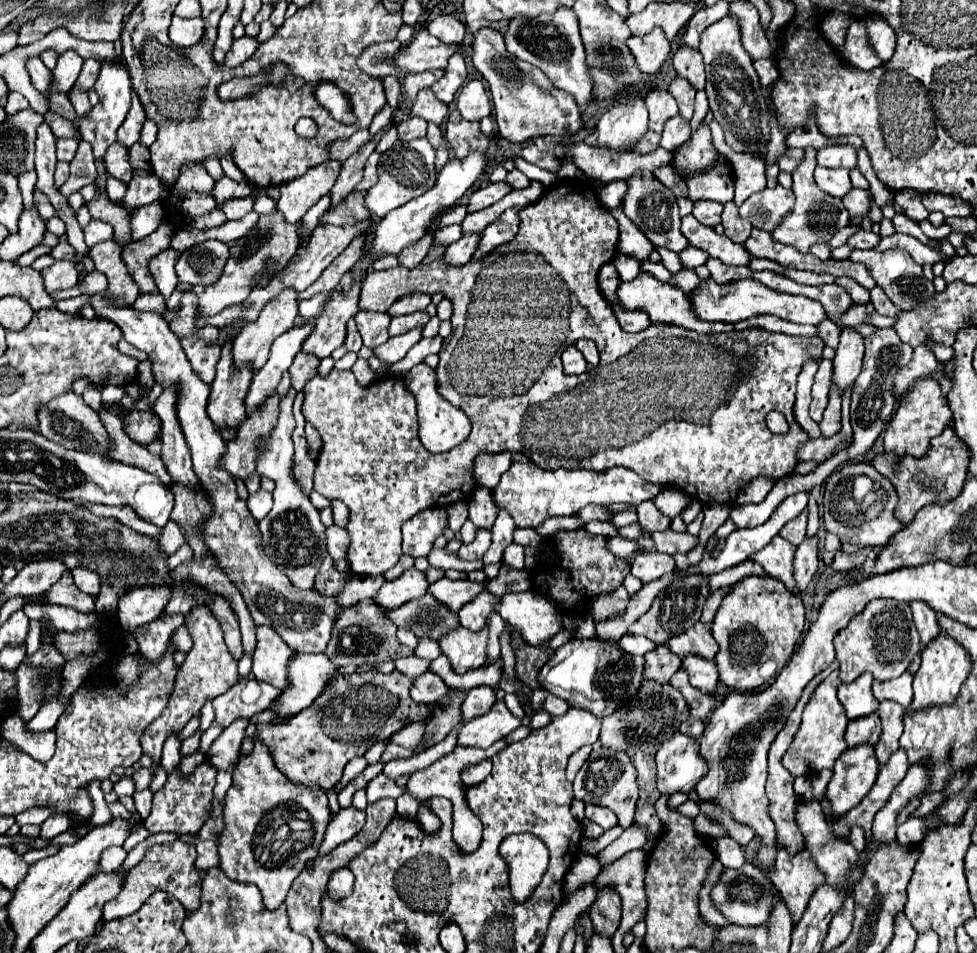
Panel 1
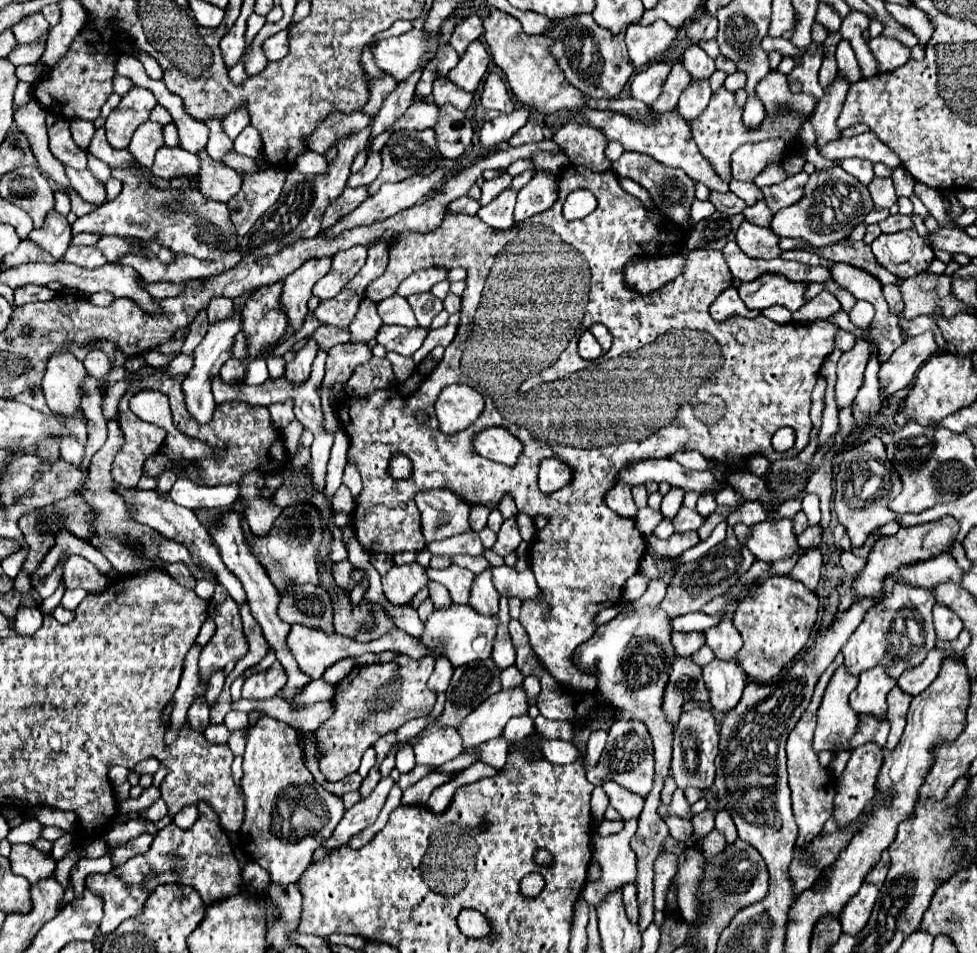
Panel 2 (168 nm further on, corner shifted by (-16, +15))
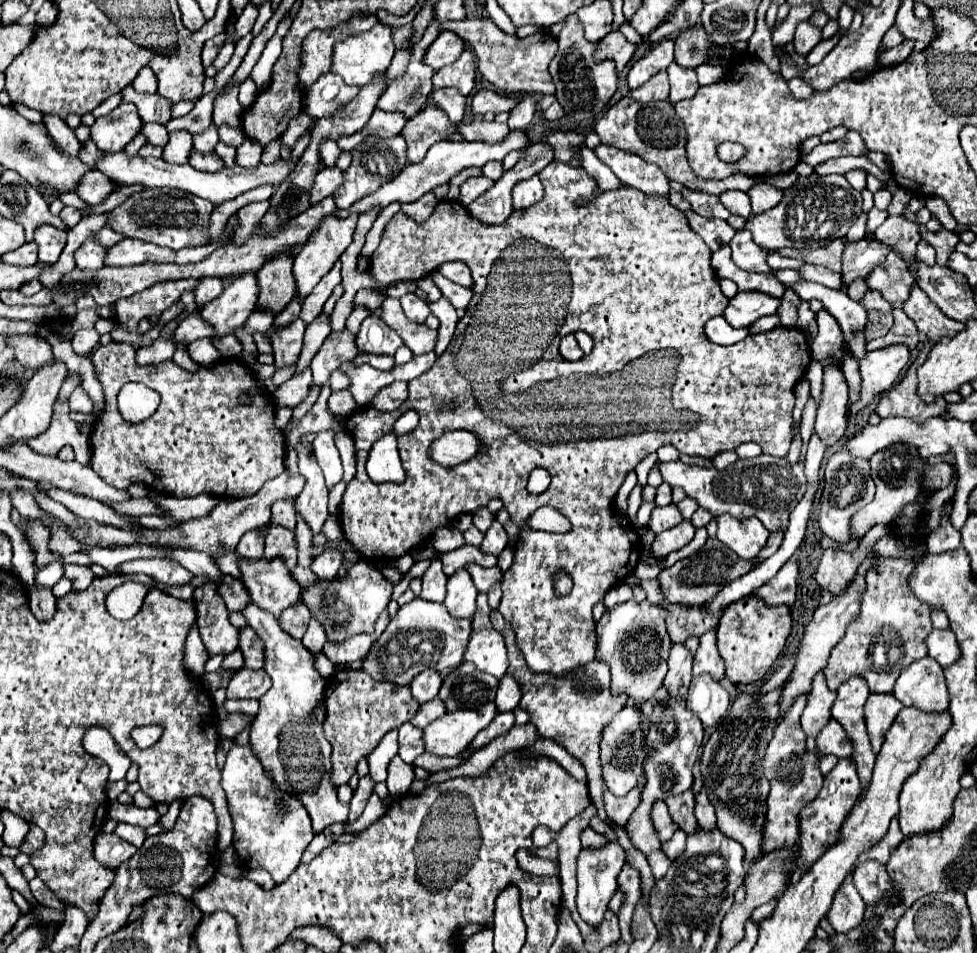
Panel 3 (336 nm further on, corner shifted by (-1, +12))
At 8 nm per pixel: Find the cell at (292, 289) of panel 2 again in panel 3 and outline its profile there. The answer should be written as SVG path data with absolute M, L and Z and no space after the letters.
M329 214L321 220L319 228L309 236L309 240L305 242L301 252L295 256L295 266L293 266L299 298L309 296L313 286L333 268L333 264L339 260L339 256L353 242L353 232L355 232L355 226L357 226L357 218L359 218L359 214L349 214L347 218L337 218L335 214Z

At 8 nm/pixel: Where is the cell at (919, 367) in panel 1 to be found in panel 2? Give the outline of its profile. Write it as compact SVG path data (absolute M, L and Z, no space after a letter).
M922 333L916 337L908 337L900 349L892 353L892 357L880 367L880 381L884 397L892 397L896 391L906 389L916 371L938 351L938 345L934 341L934 333Z

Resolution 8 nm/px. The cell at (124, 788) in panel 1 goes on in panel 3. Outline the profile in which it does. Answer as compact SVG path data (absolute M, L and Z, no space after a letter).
M101 726L89 728L83 736L83 748L85 752L89 752L95 758L101 758L109 768L109 780L117 782L125 778L125 772L131 766L131 760L123 754L123 750L117 746L115 738L109 736L109 732Z

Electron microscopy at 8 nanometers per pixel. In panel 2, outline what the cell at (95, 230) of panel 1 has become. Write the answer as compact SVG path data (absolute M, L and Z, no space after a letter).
M112 169L112 177L122 179L122 193L114 201L108 201L92 213L76 219L72 225L74 233L106 233L118 237L140 237L142 241L158 237L158 241L176 255L194 255L196 259L208 261L220 259L224 253L236 249L238 235L224 203L206 201L200 191L160 191L144 181L136 171Z

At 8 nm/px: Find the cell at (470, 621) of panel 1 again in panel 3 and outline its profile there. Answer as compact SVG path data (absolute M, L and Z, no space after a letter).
M457 570L449 580L447 580L447 598L445 598L445 608L451 612L455 618L471 618L473 608L475 608L475 598L477 598L477 588L473 586L473 580L467 570Z

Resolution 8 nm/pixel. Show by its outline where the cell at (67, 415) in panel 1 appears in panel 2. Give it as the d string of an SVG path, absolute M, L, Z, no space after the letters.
M72 353L52 355L42 379L48 409L60 417L74 417L82 409L82 383L86 377L88 371Z

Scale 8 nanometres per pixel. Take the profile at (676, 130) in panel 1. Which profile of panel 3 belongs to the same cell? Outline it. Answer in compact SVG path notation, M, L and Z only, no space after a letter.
M673 62L667 68L669 74L669 84L671 84L671 94L669 94L669 102L675 104L679 100L687 100L693 98L695 92L699 90L697 84L697 74L691 68L681 68L677 62Z

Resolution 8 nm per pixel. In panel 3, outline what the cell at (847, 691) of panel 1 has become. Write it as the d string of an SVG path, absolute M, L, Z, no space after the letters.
M853 676L845 684L841 684L841 688L837 690L837 700L831 708L831 716L845 728L853 744L851 758L857 764L863 792L869 786L873 764L875 764L875 754L871 750L871 742L865 728L865 718L863 718L863 704L867 696L869 696L869 688L865 680L861 680L859 676Z

